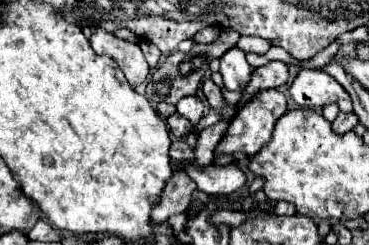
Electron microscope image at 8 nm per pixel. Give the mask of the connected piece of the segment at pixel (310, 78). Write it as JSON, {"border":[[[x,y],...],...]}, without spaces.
{"border":[[[299,70],[299,76],[293,80],[289,92],[299,106],[321,108],[327,104],[337,104],[341,112],[353,112],[351,96],[323,70]]]}

